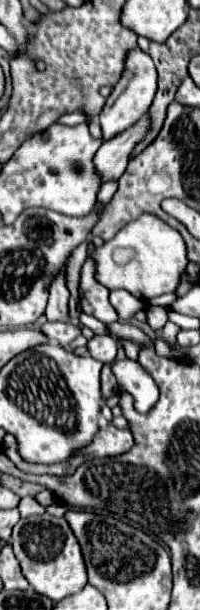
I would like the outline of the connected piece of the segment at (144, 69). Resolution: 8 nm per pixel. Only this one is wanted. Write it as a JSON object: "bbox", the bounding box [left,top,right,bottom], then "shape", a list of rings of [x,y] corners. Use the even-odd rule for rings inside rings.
{"bbox":[99,48,157,140],"shape":[[[133,48],[129,54],[127,54],[127,60],[125,60],[125,72],[129,74],[123,74],[121,80],[127,80],[127,82],[119,82],[111,96],[107,98],[101,114],[99,114],[99,122],[101,122],[101,130],[103,130],[103,140],[109,140],[113,136],[117,136],[119,132],[131,128],[131,124],[135,124],[151,106],[153,102],[153,96],[155,96],[155,90],[157,90],[157,70],[155,70],[155,64],[151,62],[149,54],[141,52],[139,48]],[[123,88],[123,90],[119,90]],[[119,90],[119,94],[117,94]]]}

